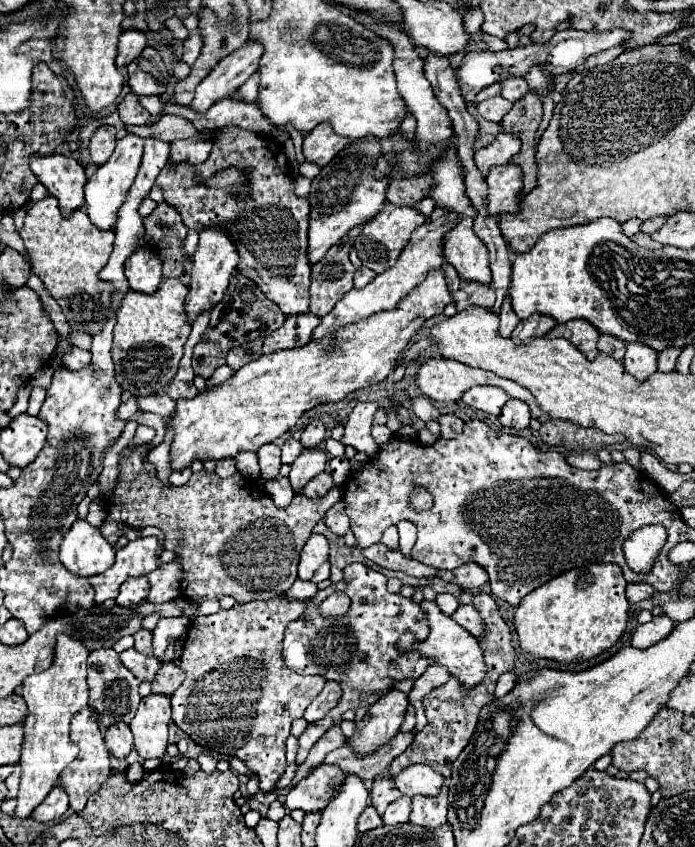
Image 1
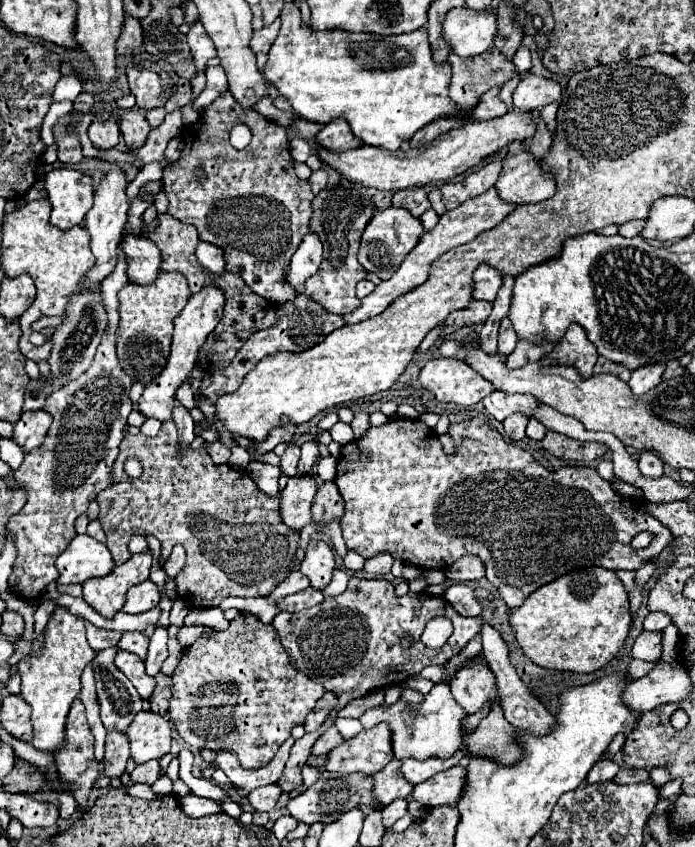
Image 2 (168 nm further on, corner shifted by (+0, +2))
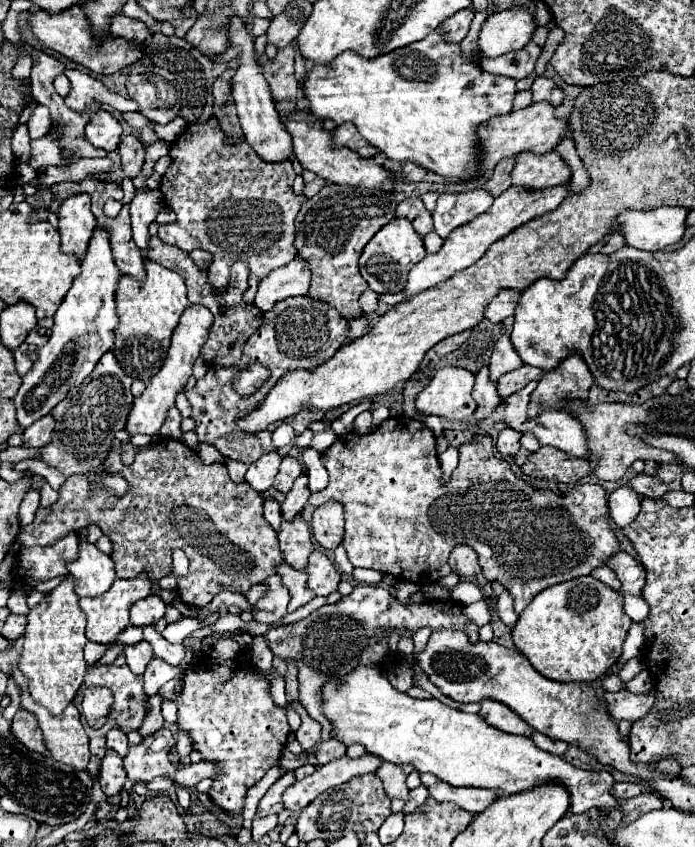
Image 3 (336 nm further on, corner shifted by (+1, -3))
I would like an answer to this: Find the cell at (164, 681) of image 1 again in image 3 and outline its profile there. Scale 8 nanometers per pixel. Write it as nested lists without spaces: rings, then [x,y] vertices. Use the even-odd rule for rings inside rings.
[[[156,693],[148,699],[148,711],[146,711],[146,717],[144,717],[144,723],[140,725],[140,735],[152,735],[156,731],[162,729],[164,725],[164,719],[162,719],[162,713],[160,713],[160,705],[162,705],[162,697]]]

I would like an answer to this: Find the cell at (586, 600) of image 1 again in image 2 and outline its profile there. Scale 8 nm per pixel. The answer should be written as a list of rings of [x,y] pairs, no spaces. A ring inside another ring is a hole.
[[[607,568],[569,572],[537,588],[523,606],[511,612],[509,624],[523,652],[537,666],[589,674],[611,662],[623,648],[631,628],[627,590],[617,574]]]

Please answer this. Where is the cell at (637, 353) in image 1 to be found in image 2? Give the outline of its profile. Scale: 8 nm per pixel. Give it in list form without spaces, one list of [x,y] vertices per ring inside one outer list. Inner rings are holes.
[[[651,364],[651,366],[643,366],[643,368],[633,370],[631,380],[629,380],[631,392],[637,396],[649,392],[651,388],[655,388],[661,382],[663,372],[665,372],[665,364]]]

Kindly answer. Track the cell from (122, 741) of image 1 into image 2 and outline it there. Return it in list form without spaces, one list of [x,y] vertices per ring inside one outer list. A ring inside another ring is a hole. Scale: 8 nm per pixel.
[[[109,732],[107,742],[105,742],[105,776],[109,778],[119,778],[125,772],[129,760],[129,740],[127,734],[123,732]]]

